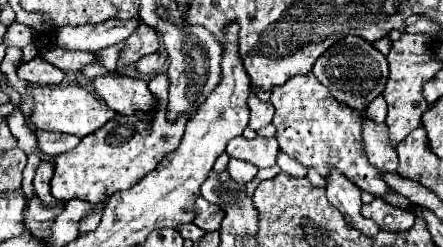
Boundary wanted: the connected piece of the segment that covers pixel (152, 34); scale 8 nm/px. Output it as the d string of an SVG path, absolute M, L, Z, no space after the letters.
M140 20L136 32L132 32L128 40L124 40L124 48L120 50L120 58L118 58L118 70L126 70L134 66L140 56L158 52L158 48L160 48L160 36L156 36L156 28L148 28L148 24Z

